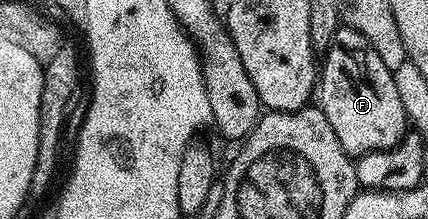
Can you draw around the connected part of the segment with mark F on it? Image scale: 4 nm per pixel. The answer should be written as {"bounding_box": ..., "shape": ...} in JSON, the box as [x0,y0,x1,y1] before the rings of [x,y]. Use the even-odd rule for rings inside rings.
{"bounding_box":[318,27,410,158],"shape":[[[347,27],[337,31],[323,54],[318,69],[318,107],[326,115],[330,127],[334,127],[338,143],[342,143],[353,158],[396,145],[410,125],[395,87],[393,70],[382,63],[366,35]]]}

